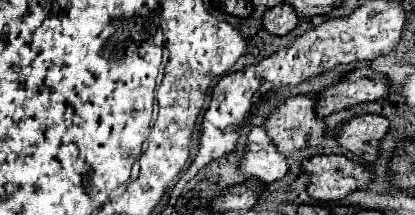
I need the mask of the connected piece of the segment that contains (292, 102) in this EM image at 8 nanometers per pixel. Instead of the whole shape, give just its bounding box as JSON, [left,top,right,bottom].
[263,95,325,153]

